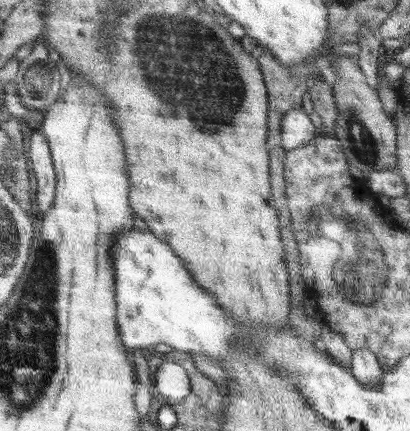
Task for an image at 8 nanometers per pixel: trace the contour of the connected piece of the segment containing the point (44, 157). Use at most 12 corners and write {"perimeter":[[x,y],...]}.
{"perimeter":[[33,127],[28,143],[39,213],[56,200],[50,144]]}

